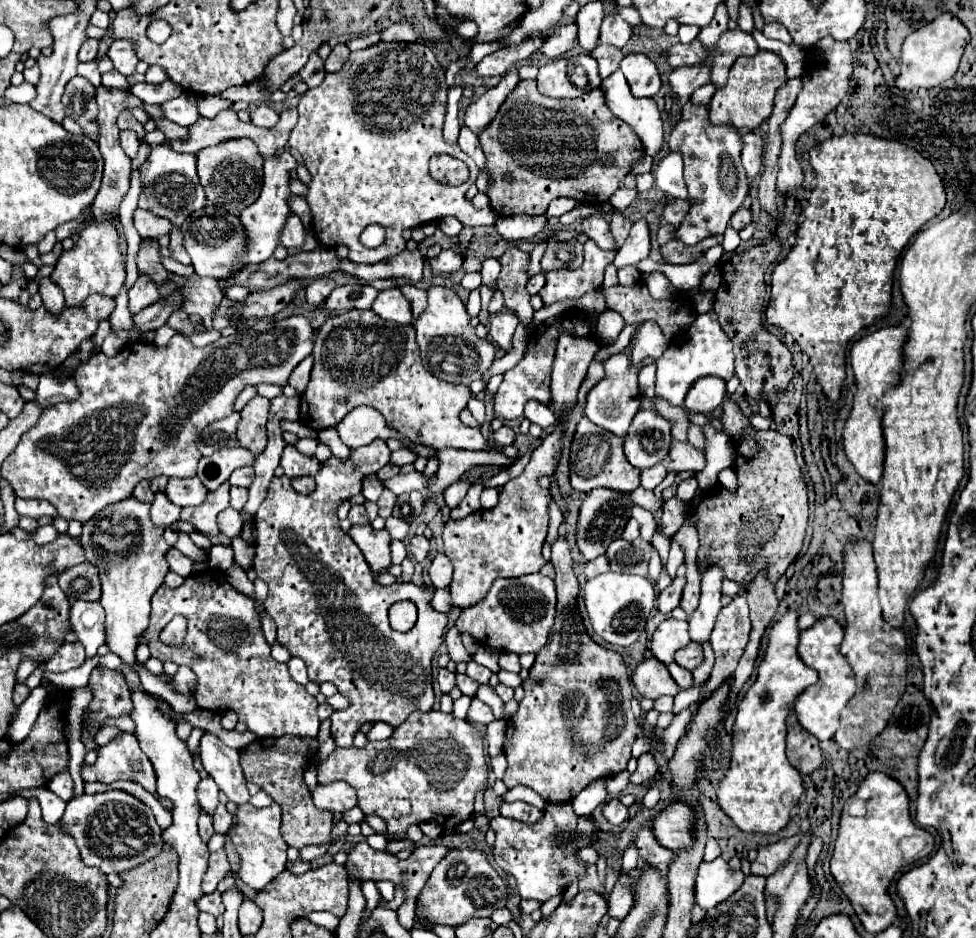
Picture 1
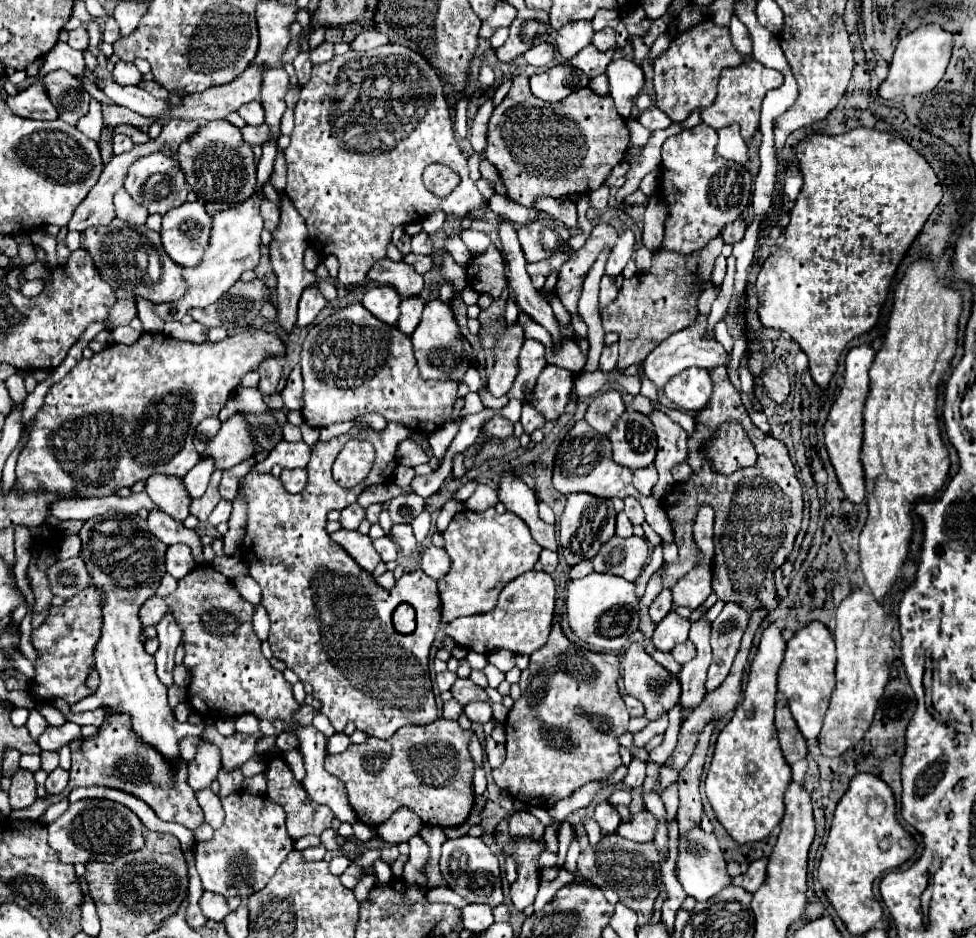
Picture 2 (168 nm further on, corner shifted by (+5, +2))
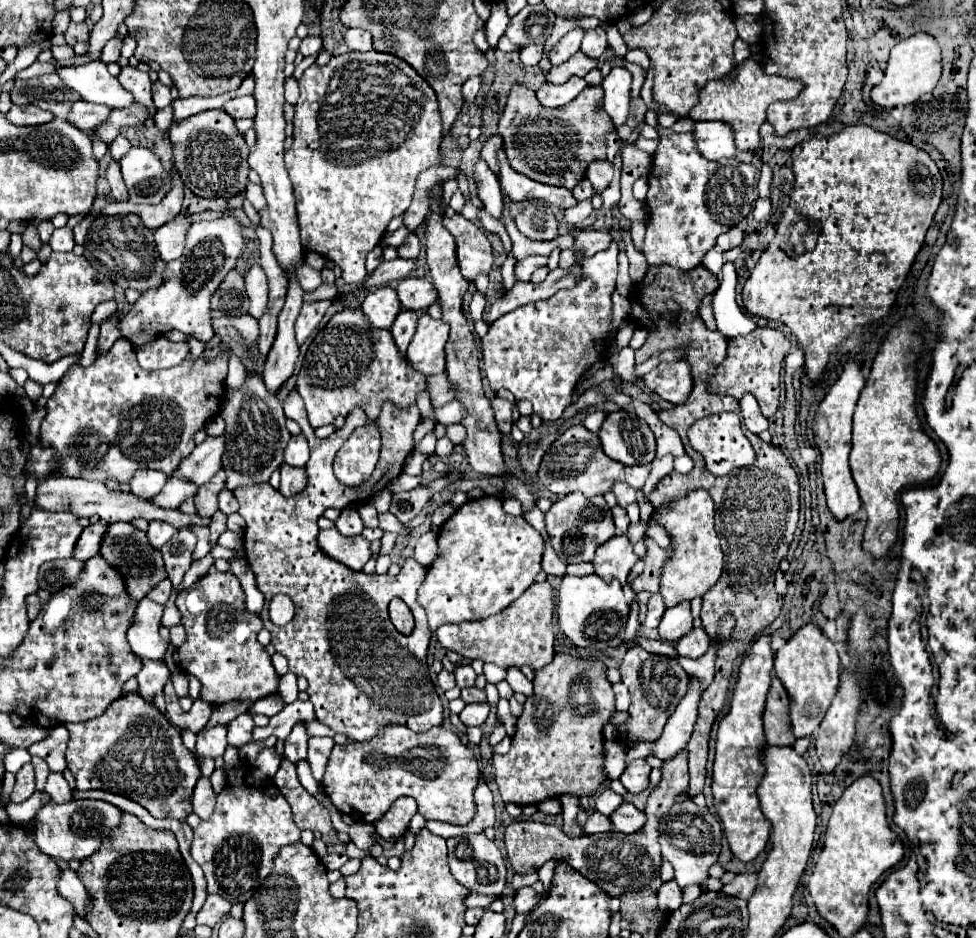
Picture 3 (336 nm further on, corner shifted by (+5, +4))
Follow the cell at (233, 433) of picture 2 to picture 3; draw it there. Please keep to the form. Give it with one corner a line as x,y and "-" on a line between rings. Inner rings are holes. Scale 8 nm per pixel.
224,436
206,438
198,444
190,456
186,456
170,478
188,480
196,486
206,484
220,468
222,468
222,452
224,452

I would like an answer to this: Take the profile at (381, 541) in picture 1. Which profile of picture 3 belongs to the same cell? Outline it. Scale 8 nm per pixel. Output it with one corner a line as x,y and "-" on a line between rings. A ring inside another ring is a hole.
336,528
320,530
318,546
326,556
338,560
340,564
344,564
344,566
348,566
352,570
362,570
362,566
372,556
368,540
364,540
362,536
346,538

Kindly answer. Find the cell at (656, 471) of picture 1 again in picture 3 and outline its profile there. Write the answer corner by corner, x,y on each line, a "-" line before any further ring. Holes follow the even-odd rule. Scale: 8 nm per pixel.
626,466
626,482
632,488
640,490
648,478
648,472
650,472
648,466

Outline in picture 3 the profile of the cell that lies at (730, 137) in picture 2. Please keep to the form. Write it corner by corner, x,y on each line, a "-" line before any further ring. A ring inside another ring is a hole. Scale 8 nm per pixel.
694,122
692,134
696,138
698,152
706,160
724,160
734,158
734,134
730,132
728,124
718,122

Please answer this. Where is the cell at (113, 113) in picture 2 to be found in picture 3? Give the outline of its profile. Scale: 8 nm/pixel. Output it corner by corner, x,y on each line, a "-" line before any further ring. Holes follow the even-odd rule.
72,102
70,114
68,114
68,122
72,126
76,126
78,130
88,132
90,128
96,128
98,124
102,124
102,120
106,120
106,116
110,114
112,108
106,106
98,106
98,104
84,104
84,102

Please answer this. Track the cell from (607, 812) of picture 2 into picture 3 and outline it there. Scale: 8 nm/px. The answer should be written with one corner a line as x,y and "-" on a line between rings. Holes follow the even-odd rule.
594,812
592,816
588,816
586,824
582,826
584,830
584,836
590,836
590,834
602,834
602,832
610,832
612,830
612,824
610,824
610,818
600,814
600,812

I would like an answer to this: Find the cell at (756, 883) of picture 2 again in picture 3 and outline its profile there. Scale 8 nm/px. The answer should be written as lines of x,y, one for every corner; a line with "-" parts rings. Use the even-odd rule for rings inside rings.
738,874
730,884
722,886
722,892
734,898
748,900
756,890
756,882
758,882
756,874

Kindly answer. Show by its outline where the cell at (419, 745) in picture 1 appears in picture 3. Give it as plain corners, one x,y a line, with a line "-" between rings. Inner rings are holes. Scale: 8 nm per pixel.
388,724
372,740
366,740
366,742
348,740
346,744
334,746
326,774
324,774
324,792
340,812
352,816
356,822
374,824
388,812
388,808
394,804
396,798
412,796
418,802
418,812
426,820
466,826
476,814
472,794
478,786
478,780
480,780
480,768
478,768
474,750
462,744
462,740
452,730
438,726
438,728
432,728
430,732
416,734
416,732
410,732
410,728
406,726

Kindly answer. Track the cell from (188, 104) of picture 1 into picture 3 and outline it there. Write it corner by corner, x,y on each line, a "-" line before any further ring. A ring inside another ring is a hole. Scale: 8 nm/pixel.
100,60
86,62
82,66
60,66
54,72
60,76
62,84
80,94
80,100
84,102
106,104
110,108
126,108
134,102
130,92
124,92
124,88
108,72
108,68
102,66

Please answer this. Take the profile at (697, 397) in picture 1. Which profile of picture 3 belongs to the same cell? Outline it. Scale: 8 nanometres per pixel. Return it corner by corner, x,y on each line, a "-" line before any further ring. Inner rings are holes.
682,360
662,362
654,370
644,374
642,382
662,400
672,404
682,404
682,400
686,400
686,396
690,394
690,384
692,384
690,364
686,366

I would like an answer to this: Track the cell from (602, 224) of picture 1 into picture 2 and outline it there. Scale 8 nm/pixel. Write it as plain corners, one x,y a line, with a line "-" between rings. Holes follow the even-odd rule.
538,198
538,206
534,206
534,208
548,212
552,218
566,224
566,228
578,228
578,210
576,210
576,204
570,200

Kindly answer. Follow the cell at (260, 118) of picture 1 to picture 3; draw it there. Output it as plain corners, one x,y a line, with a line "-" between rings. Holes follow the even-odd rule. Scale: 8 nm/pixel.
238,96
224,104
224,112
228,112
232,118
254,118
256,116
256,102
254,96

